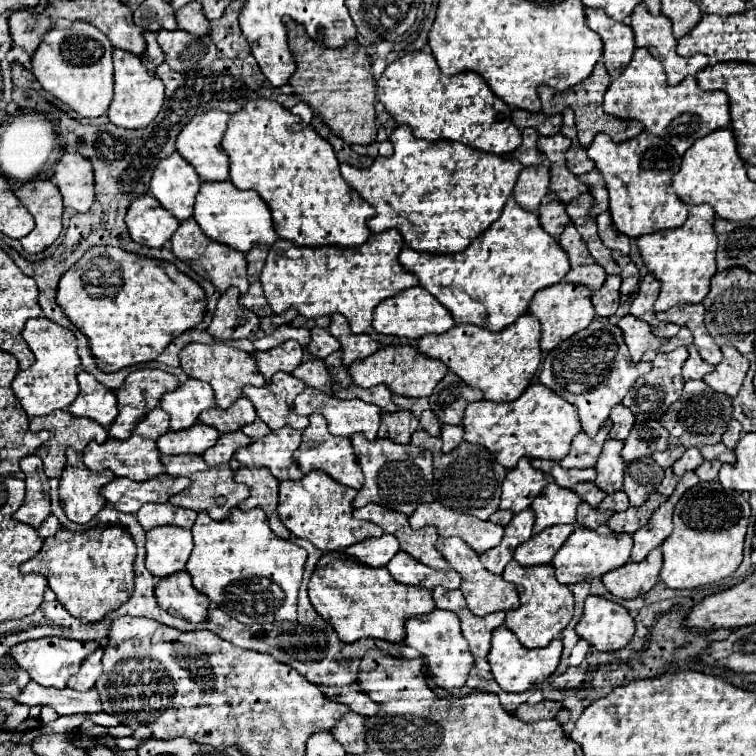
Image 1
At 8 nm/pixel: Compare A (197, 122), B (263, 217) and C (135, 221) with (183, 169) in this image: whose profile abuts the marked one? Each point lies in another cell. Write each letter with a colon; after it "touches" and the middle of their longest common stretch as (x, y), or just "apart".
A: touches (191, 165)
B: touches (195, 197)
C: touches (164, 208)

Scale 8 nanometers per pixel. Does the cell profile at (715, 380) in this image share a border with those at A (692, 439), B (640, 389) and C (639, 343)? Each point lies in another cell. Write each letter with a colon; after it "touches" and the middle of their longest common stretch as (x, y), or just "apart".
A: touches (715, 389)
B: apart
C: apart

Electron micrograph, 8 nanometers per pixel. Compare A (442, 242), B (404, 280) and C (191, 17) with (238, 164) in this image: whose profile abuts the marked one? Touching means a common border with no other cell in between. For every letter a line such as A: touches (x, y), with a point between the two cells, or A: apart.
A: touches (361, 196)
B: touches (324, 246)
C: apart

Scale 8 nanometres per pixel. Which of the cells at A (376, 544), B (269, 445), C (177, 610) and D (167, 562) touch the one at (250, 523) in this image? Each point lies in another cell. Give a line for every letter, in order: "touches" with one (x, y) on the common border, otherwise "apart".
A: apart
B: apart
C: touches (195, 587)
D: touches (191, 549)

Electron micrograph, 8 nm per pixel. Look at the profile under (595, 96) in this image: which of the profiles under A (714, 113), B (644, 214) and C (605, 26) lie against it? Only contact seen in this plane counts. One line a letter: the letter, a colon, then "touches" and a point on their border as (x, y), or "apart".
A: touches (618, 116)
B: touches (611, 139)
C: touches (605, 69)

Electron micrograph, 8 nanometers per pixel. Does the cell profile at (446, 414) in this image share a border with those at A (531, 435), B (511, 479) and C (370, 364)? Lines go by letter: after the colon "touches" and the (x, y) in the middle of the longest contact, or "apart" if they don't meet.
A: touches (466, 408)
B: apart
C: touches (437, 383)

